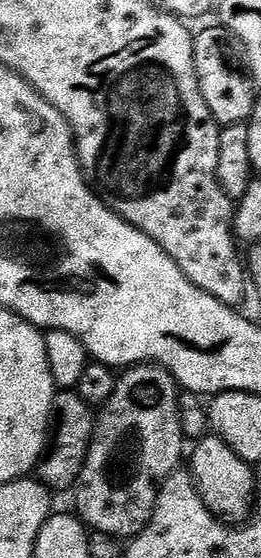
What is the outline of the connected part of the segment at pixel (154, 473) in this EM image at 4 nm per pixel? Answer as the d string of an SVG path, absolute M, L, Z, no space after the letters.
M150 363L145 365L136 365L128 368L127 373L118 378L115 382L115 390L111 398L107 400L107 404L102 406L101 412L97 417L97 424L95 426L95 438L91 441L91 450L87 456L87 462L85 467L81 471L78 481L73 486L73 494L75 493L75 505L78 516L81 518L84 525L90 527L92 530L97 532L103 532L105 535L116 539L133 539L136 537L141 530L143 530L149 523L151 518L151 512L155 510L155 504L157 503L157 495L159 494L159 487L162 485L163 480L174 473L176 469L180 468L182 459L185 457L185 449L183 453L183 444L185 444L185 438L183 435L183 424L179 421L179 399L181 396L180 386L177 384L174 377L167 372L166 369L152 365Z

